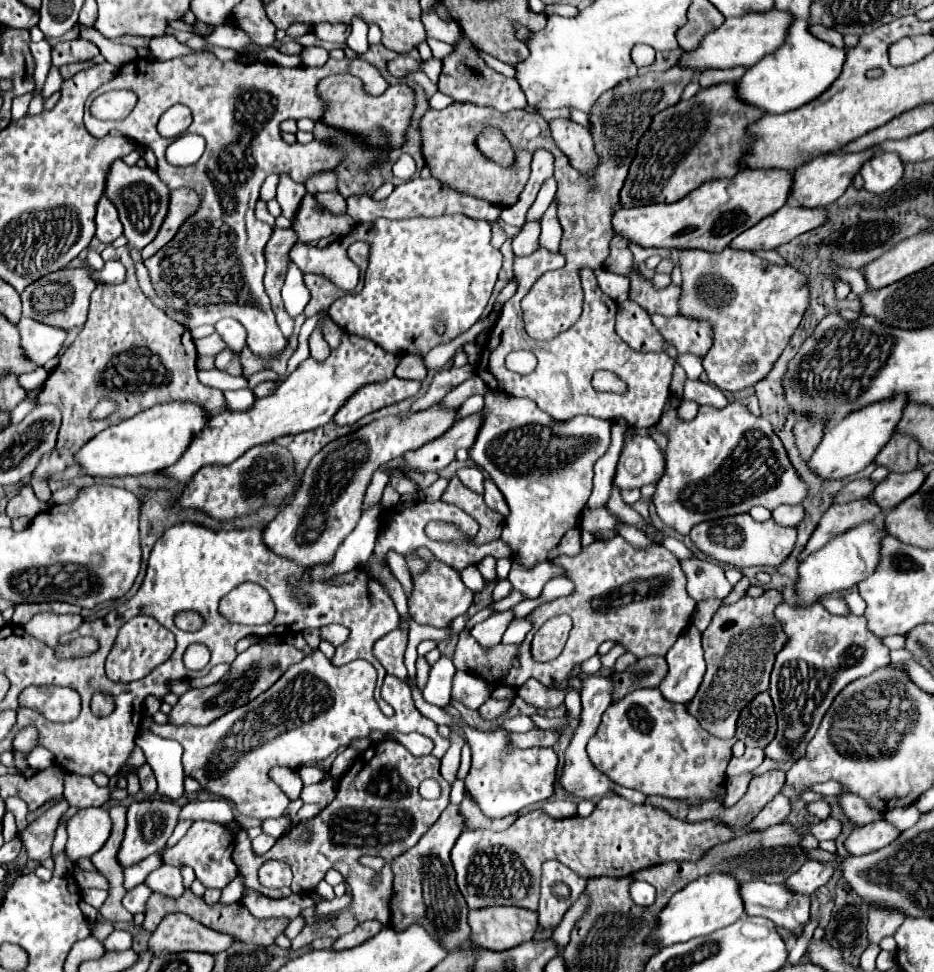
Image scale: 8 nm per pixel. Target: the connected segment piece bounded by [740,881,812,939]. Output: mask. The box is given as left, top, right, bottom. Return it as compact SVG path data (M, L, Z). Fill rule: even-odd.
M764 881L744 883L740 893L748 915L768 917L776 925L788 929L796 939L802 937L804 925L810 921L810 895L798 895L784 885L770 885Z

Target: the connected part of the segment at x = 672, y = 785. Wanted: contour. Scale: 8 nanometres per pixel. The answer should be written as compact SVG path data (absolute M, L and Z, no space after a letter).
M638 689L622 699L622 705L610 705L596 735L588 743L588 757L598 771L608 775L614 783L642 791L644 795L662 795L668 799L686 801L688 805L700 805L708 799L724 801L726 765L732 757L734 739L718 739L704 731L698 721L686 711L686 705L670 703L662 697L660 689Z

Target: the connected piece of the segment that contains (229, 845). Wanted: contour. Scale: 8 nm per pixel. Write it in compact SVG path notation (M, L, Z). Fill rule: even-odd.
M196 821L190 831L172 847L164 849L160 853L162 863L168 865L188 865L194 869L196 879L206 887L206 889L224 889L236 875L236 865L232 861L232 851L234 851L234 833L228 831L222 823L214 823L214 821Z

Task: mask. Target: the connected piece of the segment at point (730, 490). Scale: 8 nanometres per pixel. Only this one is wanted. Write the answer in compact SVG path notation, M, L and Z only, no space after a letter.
M738 401L724 409L704 405L698 417L688 423L678 421L676 409L672 409L660 417L656 427L668 433L670 443L666 469L656 483L652 503L658 517L682 535L706 519L748 513L754 505L772 511L782 503L802 503L810 491L792 467L772 425Z

